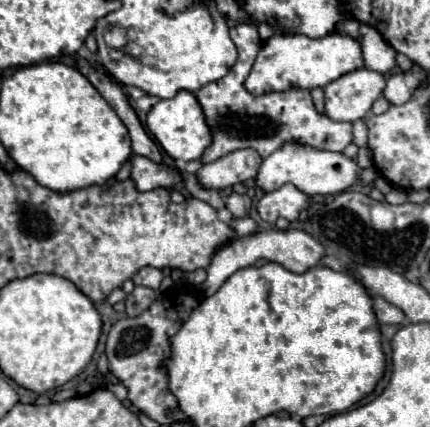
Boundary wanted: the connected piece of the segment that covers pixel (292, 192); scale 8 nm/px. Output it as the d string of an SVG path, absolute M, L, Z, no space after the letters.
M283 184L279 190L275 192L267 192L259 204L257 204L257 212L261 216L261 220L275 224L277 218L287 218L289 222L299 218L299 212L305 208L311 208L313 200L309 194L301 192L299 188L295 188L293 184Z

